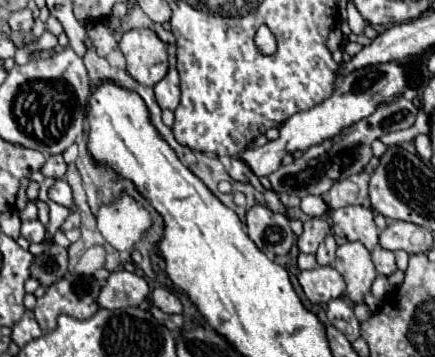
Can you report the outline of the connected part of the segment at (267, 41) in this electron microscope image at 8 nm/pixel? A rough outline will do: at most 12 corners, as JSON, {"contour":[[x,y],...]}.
{"contour":[[267,26],[257,30],[255,42],[263,54],[275,52],[275,36]]}

